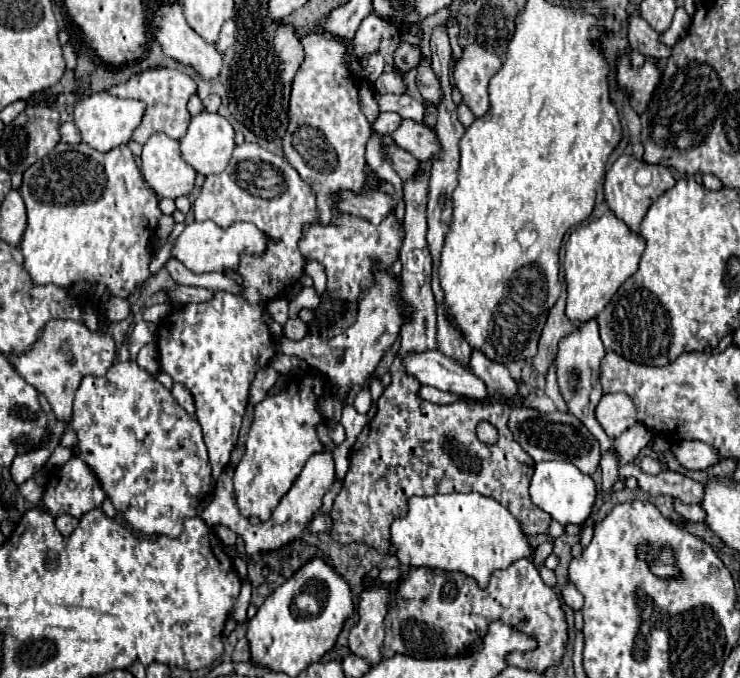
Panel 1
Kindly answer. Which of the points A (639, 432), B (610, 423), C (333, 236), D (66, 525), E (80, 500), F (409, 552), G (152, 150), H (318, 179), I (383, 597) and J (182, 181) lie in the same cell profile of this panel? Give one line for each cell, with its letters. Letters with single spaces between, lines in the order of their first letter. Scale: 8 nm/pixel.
A
B
C
D
E
F
G J
H
I

